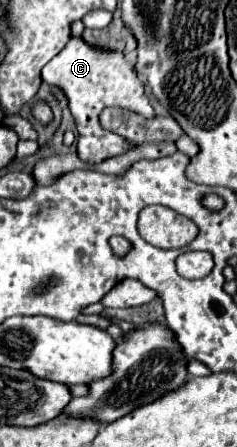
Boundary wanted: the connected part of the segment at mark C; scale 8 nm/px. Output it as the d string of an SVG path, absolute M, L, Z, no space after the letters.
M70 37L66 47L46 63L42 69L42 81L64 91L68 109L78 127L78 155L88 163L98 163L106 157L124 153L130 145L124 137L106 131L98 123L98 115L106 107L124 107L140 113L142 117L154 117L154 109L146 95L142 81L136 77L132 65L118 51L104 51L86 45L80 37Z

